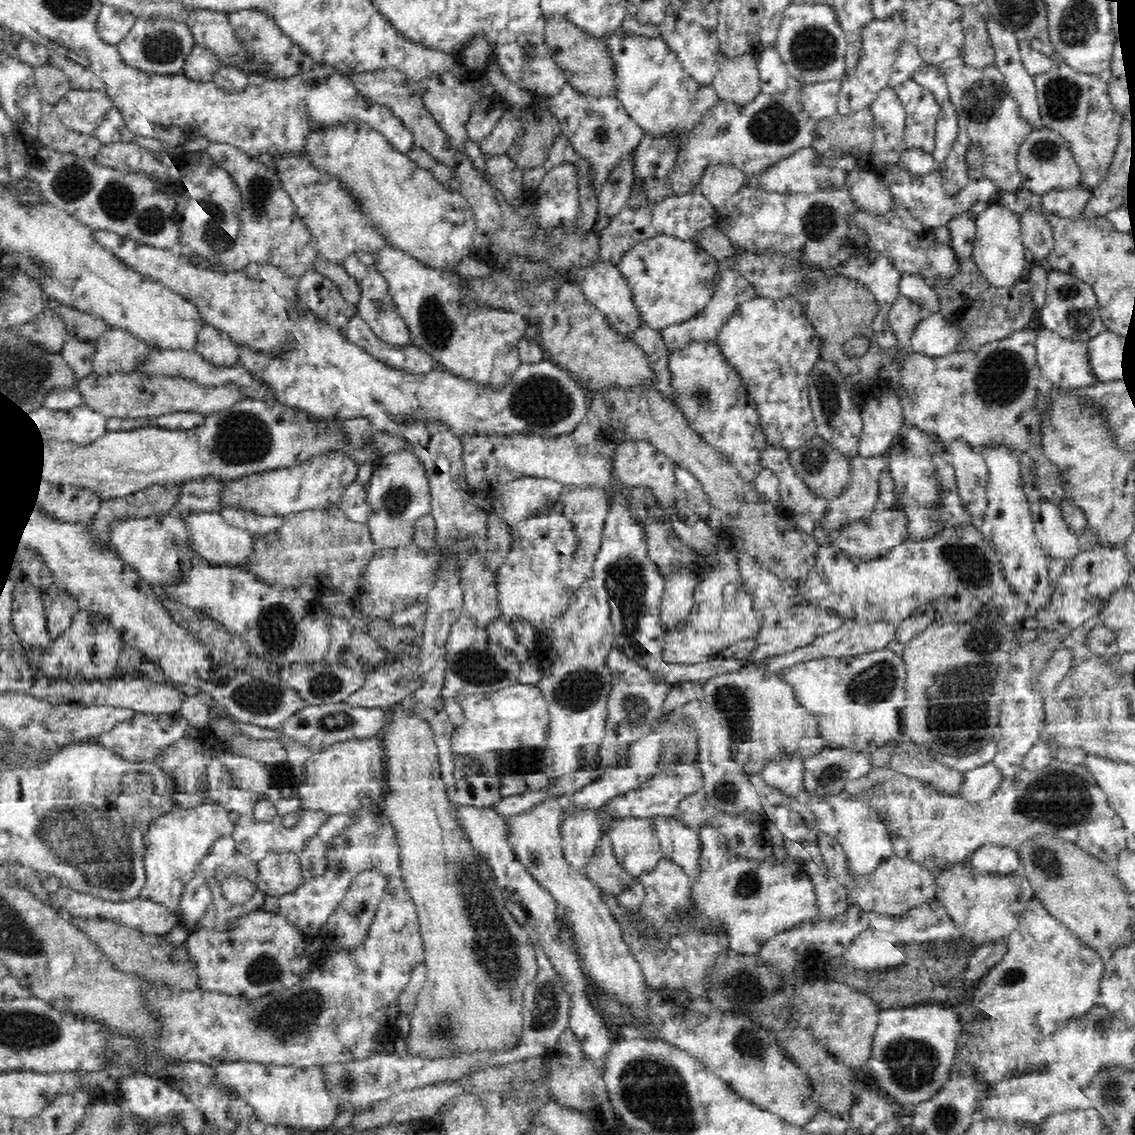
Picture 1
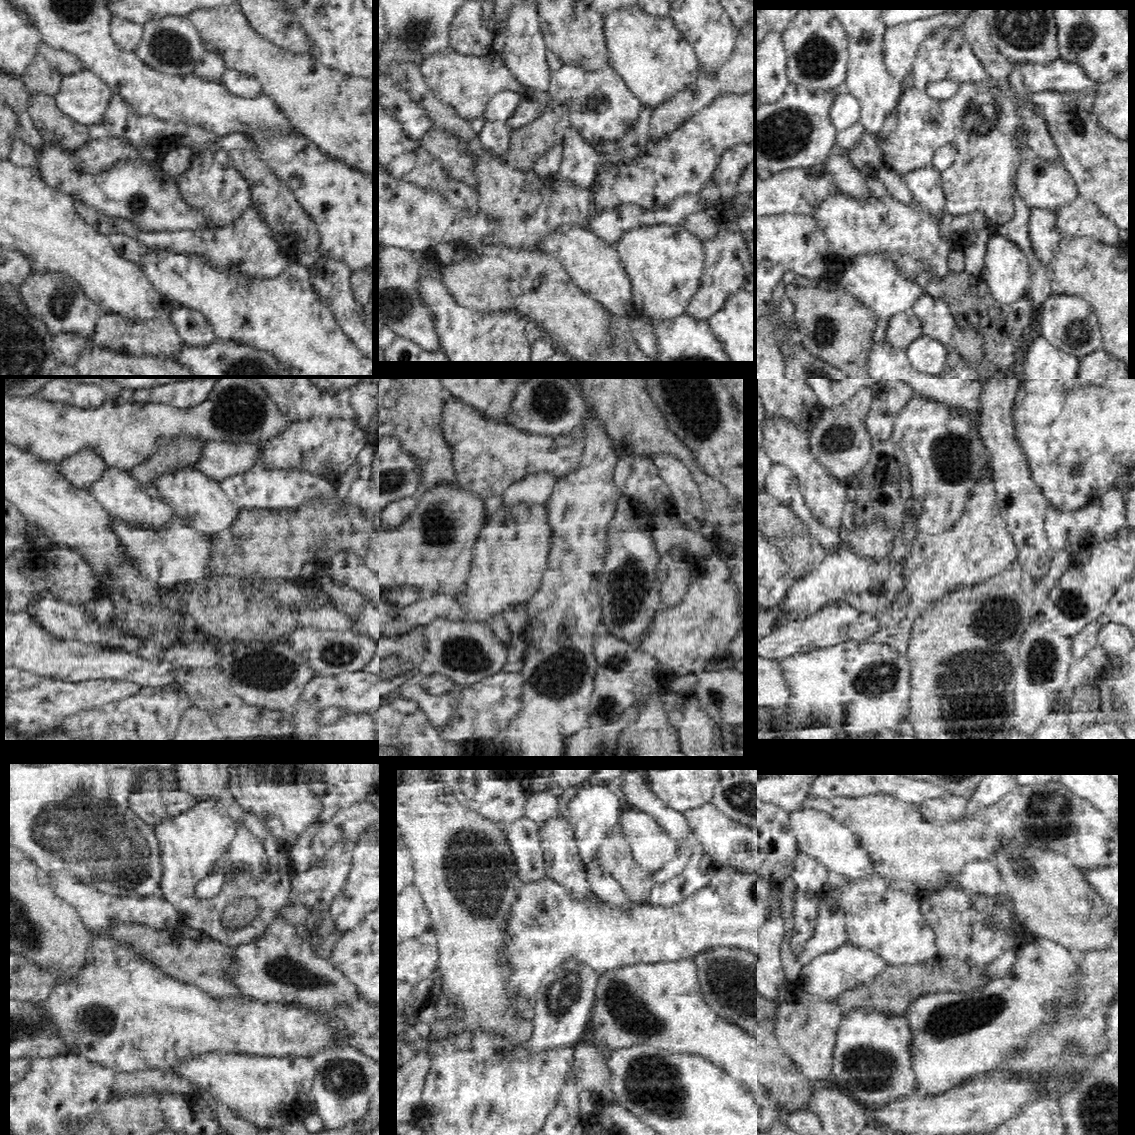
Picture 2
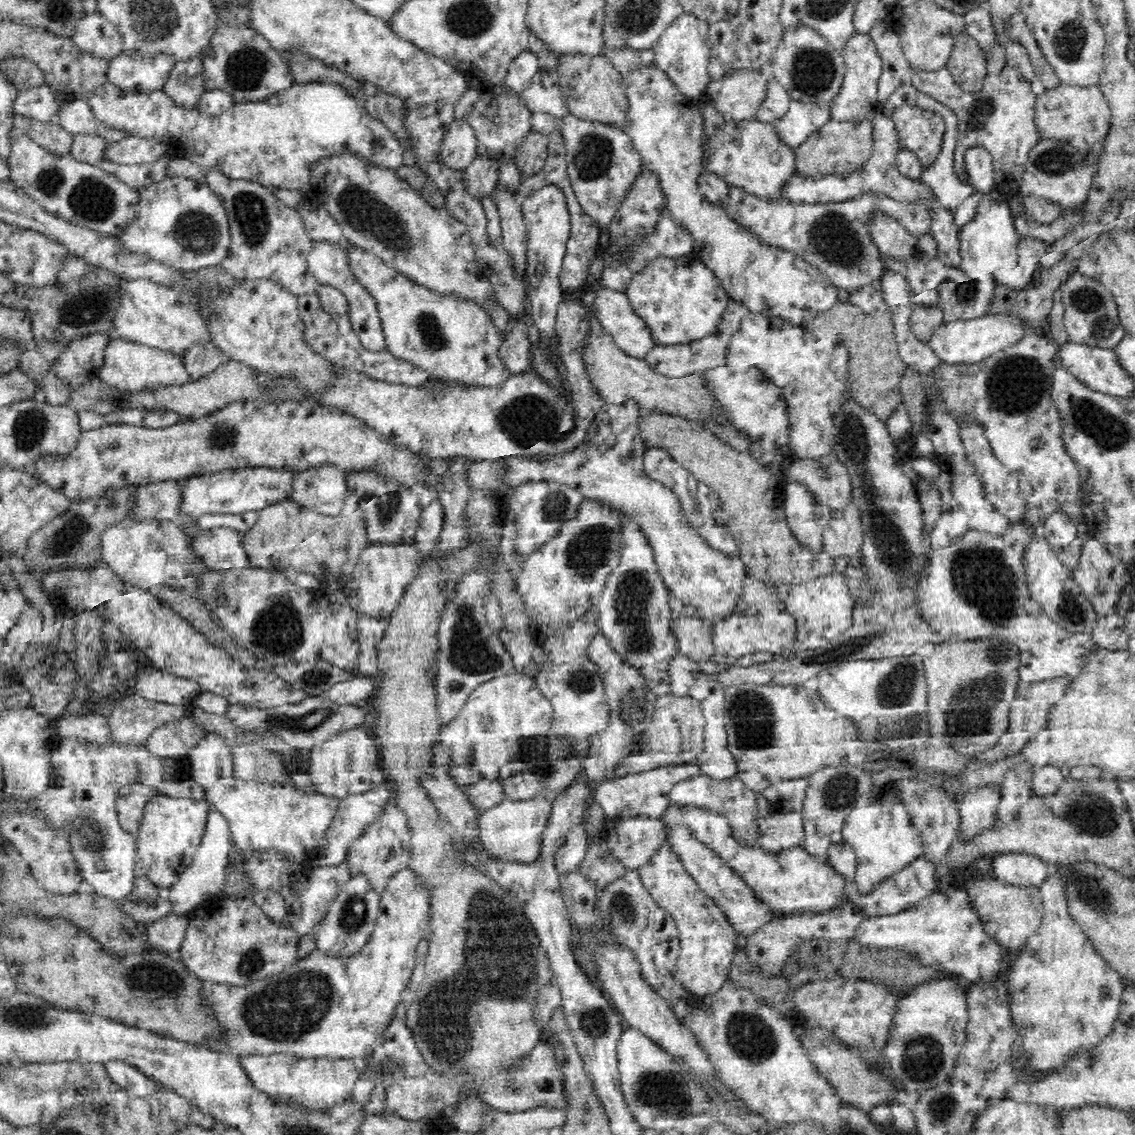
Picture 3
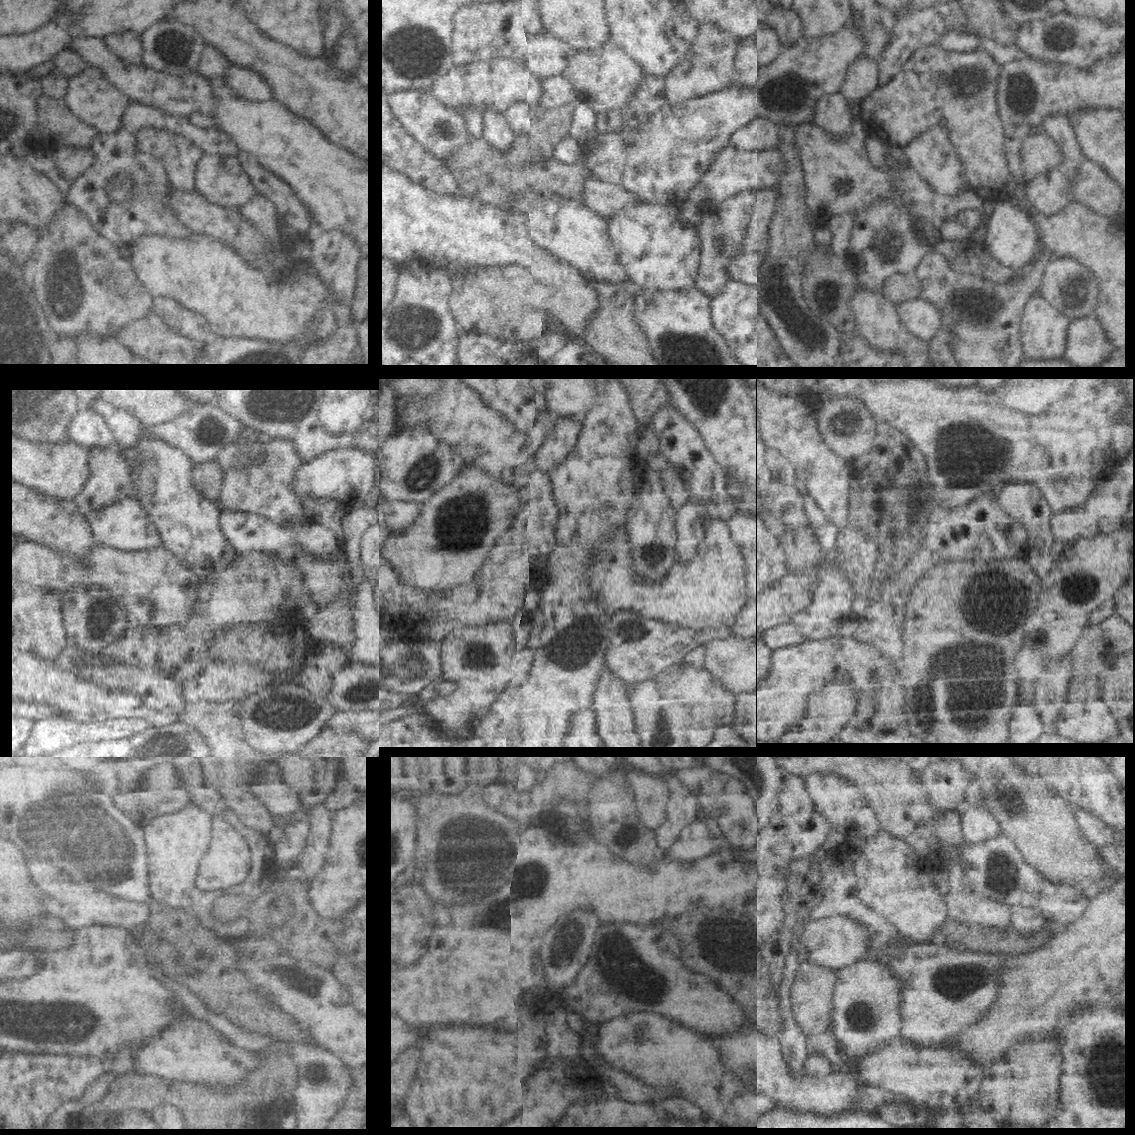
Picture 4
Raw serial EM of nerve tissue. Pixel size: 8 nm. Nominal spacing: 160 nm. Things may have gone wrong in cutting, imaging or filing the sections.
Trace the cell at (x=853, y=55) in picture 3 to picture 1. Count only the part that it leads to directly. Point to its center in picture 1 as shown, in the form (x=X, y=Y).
(x=883, y=41)

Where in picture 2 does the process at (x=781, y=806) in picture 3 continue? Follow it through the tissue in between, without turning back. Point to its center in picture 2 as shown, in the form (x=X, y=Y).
(x=788, y=787)

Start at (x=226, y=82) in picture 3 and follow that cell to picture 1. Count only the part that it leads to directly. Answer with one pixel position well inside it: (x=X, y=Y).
(x=274, y=52)

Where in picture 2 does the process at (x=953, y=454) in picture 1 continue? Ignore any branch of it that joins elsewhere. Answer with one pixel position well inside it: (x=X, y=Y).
(x=981, y=546)

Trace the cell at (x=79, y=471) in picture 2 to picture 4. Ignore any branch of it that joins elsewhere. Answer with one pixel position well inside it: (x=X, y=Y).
(x=110, y=478)

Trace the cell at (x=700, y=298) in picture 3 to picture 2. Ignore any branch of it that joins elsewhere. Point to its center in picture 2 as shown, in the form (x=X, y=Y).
(x=665, y=262)

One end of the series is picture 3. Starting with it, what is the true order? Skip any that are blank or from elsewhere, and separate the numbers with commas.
3, 1, 2, 4

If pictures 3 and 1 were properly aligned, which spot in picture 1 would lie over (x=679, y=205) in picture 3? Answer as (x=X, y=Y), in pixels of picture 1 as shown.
(x=681, y=192)

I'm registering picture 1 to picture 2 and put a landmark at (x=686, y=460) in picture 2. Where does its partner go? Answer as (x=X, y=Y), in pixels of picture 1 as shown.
(x=692, y=453)

